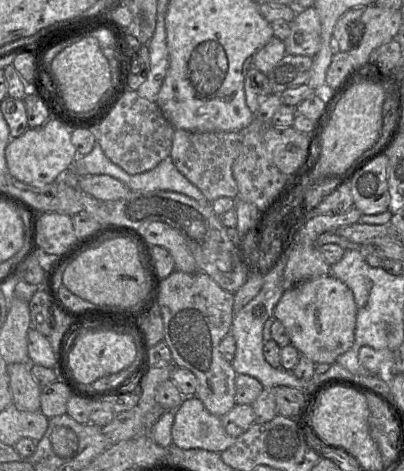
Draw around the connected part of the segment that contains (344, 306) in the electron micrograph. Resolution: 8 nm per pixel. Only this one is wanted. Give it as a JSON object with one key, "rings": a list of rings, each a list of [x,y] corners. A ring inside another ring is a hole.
{"rings":[[[330,275],[312,278],[286,289],[273,311],[273,317],[285,327],[291,345],[315,364],[333,364],[352,347],[356,316],[352,291]]]}

